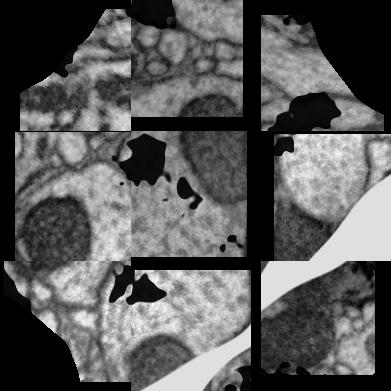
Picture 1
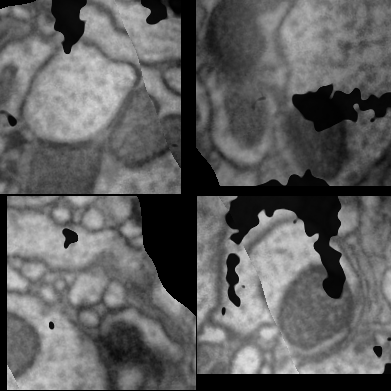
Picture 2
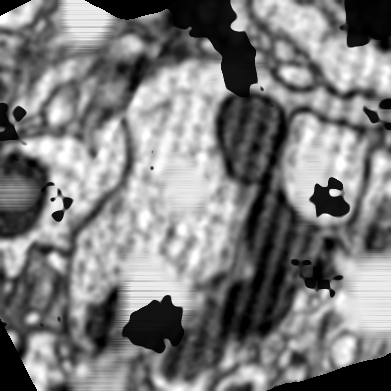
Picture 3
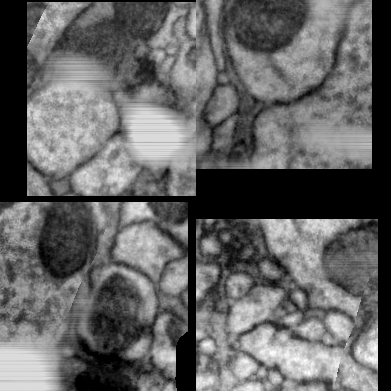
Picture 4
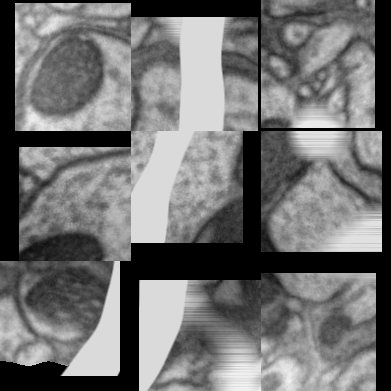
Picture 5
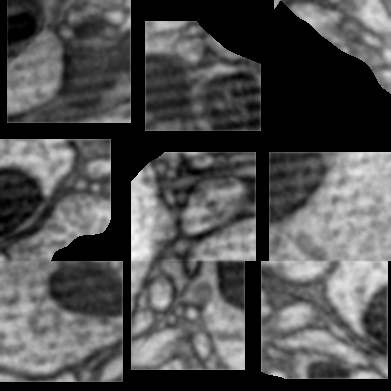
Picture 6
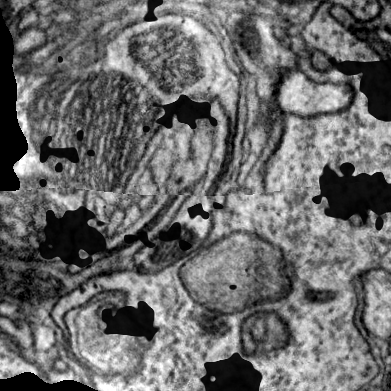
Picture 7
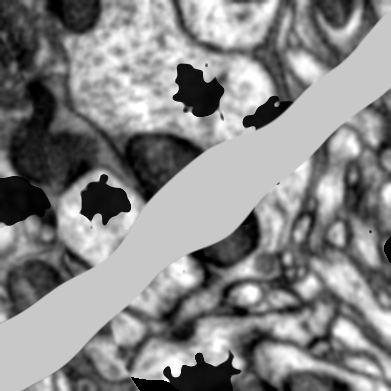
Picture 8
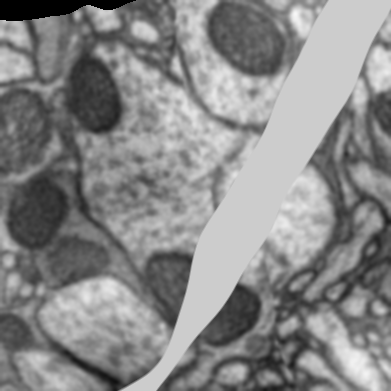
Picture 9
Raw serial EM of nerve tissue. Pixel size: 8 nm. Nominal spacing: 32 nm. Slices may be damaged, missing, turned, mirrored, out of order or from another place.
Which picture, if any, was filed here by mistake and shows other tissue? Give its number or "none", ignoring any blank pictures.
7

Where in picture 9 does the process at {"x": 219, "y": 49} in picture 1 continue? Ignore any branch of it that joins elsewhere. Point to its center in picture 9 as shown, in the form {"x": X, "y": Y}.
{"x": 267, "y": 378}

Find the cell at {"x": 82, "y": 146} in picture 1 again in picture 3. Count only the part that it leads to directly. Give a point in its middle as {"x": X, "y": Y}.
{"x": 59, "y": 111}

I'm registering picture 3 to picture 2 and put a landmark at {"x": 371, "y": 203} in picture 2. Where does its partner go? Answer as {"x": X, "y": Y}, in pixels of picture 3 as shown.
{"x": 49, "y": 81}

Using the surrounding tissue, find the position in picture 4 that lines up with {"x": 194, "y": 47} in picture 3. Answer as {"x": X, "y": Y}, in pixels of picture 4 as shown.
{"x": 262, "y": 254}

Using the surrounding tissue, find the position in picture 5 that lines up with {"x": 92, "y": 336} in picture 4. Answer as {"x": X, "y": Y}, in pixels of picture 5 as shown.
{"x": 90, "y": 273}

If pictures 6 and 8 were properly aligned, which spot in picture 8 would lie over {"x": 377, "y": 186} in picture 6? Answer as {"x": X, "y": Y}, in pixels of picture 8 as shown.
{"x": 123, "y": 88}

